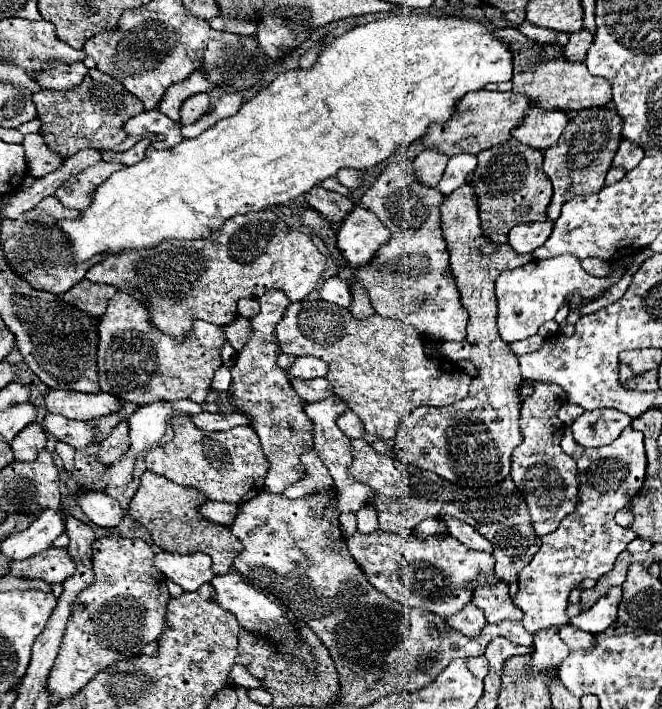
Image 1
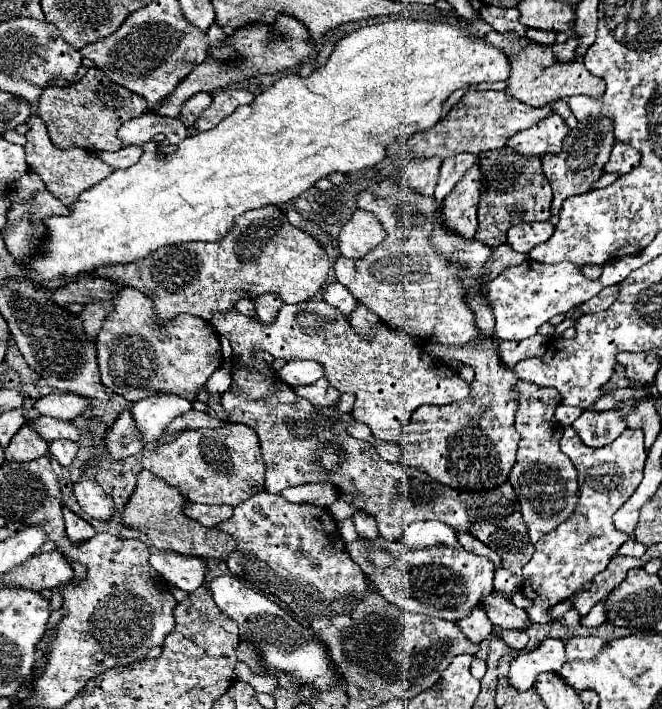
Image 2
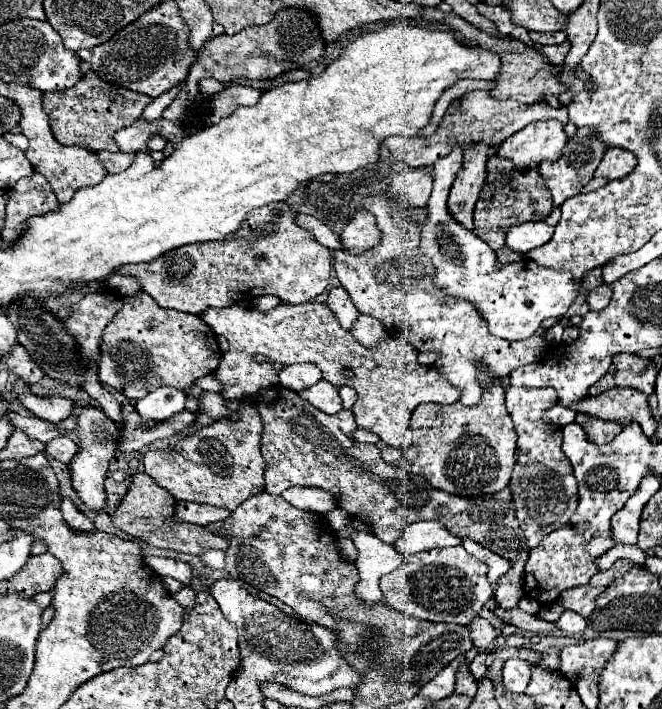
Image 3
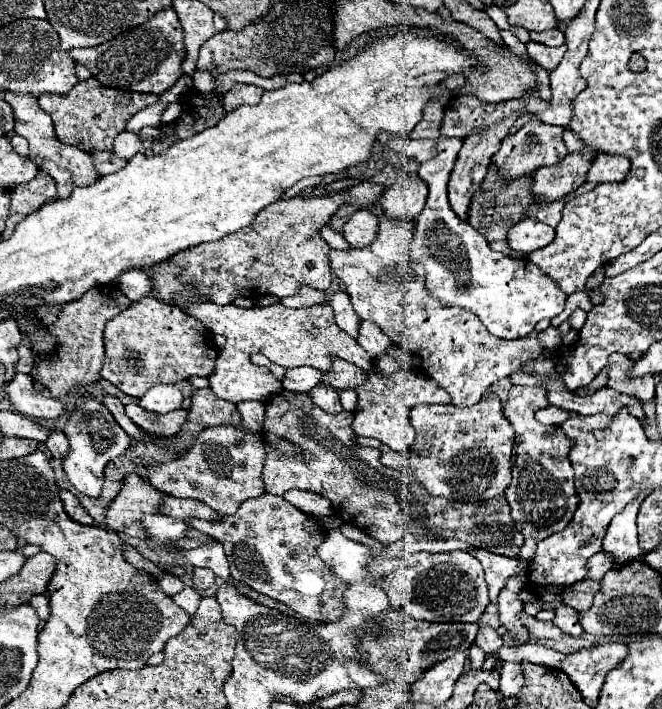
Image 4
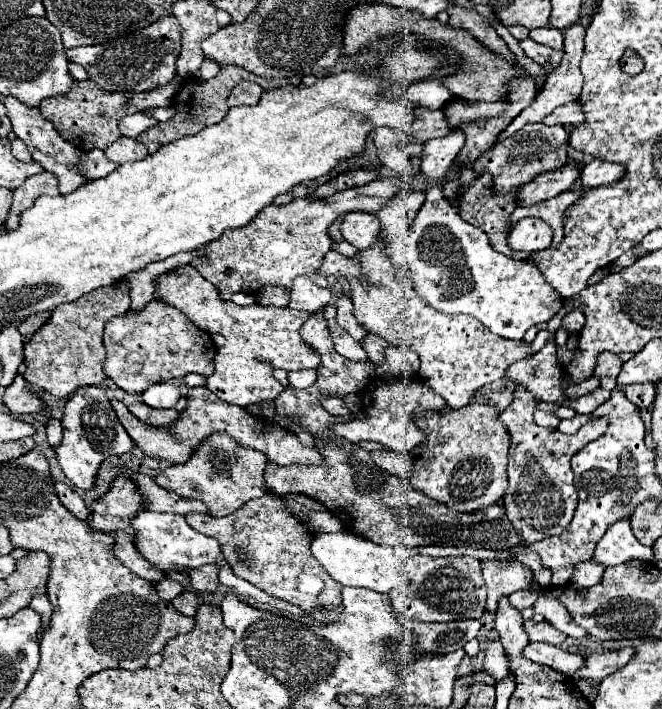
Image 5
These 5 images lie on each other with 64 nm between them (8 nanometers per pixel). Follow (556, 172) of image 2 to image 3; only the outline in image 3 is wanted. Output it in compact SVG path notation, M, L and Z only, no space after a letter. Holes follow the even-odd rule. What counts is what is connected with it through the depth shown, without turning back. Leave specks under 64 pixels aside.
M578 128L576 134L566 142L560 160L554 160L554 162L544 160L544 164L540 164L540 174L544 178L548 178L548 188L554 196L556 206L562 206L564 200L582 192L582 188L592 180L604 152L608 150L608 146L604 142L596 140L596 136L590 136L590 134L592 134L592 128Z

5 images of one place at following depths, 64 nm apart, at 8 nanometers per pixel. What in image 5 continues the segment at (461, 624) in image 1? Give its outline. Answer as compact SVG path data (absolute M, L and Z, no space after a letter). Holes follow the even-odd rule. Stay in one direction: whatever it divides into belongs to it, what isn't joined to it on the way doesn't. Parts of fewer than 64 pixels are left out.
M486 640L486 658L484 672L494 676L498 682L508 676L508 656L500 644L500 640Z

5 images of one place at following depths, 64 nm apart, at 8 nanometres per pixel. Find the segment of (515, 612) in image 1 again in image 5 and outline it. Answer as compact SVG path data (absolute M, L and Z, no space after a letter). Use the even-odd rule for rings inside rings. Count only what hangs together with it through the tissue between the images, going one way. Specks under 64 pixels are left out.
M526 620L524 628L526 628L532 642L546 642L546 644L552 644L552 646L560 646L566 640L566 634L552 628L552 624L548 624L546 620L544 622Z

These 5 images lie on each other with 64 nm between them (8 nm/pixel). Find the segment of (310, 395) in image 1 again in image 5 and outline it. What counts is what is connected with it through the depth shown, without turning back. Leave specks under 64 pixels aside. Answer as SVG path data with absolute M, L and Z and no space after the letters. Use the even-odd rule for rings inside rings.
M324 396L324 400L320 400L320 404L332 416L346 416L348 414L348 408L346 408L344 400L338 398L338 396Z

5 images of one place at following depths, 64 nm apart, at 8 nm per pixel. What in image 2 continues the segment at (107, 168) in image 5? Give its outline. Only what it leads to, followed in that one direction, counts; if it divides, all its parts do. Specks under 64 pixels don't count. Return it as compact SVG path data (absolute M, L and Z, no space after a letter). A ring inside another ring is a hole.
M126 146L116 152L98 152L98 158L106 164L110 164L114 170L118 168L130 168L136 164L142 156L142 146Z

